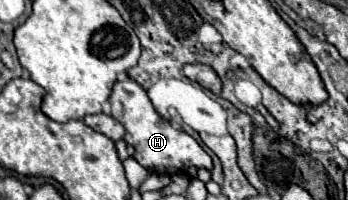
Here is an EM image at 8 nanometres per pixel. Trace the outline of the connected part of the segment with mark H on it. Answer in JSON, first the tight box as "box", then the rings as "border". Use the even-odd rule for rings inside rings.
{"box":[110,78,212,174],"border":[[[126,78],[124,82],[116,82],[112,88],[112,94],[110,94],[110,106],[112,106],[110,116],[116,118],[126,128],[126,136],[124,136],[126,144],[134,146],[134,150],[136,150],[132,154],[132,158],[148,172],[182,174],[190,166],[212,170],[212,158],[206,154],[206,150],[202,146],[198,146],[198,142],[190,134],[186,134],[184,130],[176,130],[170,122],[160,118],[160,114],[154,110],[152,102],[150,102],[146,90],[138,82],[134,82],[130,78]]]}

